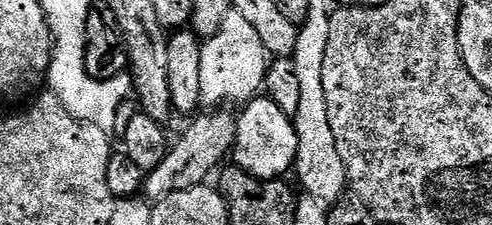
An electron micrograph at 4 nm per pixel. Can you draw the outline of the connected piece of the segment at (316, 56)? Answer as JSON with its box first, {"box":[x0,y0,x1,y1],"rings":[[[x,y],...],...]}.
{"box":[293,24,348,203],"rings":[[[326,24],[307,25],[304,29],[302,26],[298,30],[293,60],[297,71],[297,84],[301,87],[301,99],[293,114],[293,124],[297,131],[297,155],[293,173],[299,176],[299,185],[306,196],[315,197],[324,203],[333,203],[344,194],[348,184],[345,163],[341,163],[341,155],[333,139],[333,127],[329,127],[329,107],[325,107],[325,91],[323,90],[325,59],[323,56],[326,42]]]}

